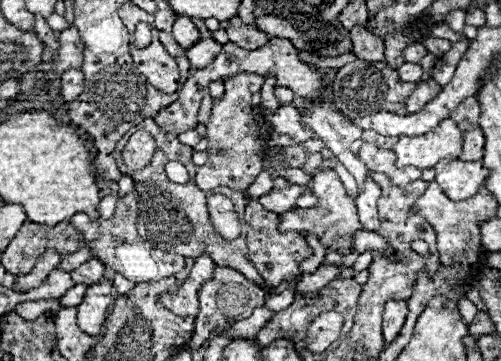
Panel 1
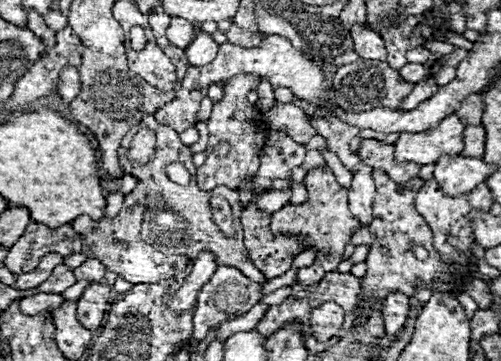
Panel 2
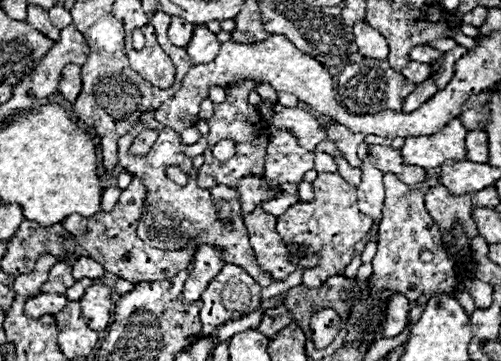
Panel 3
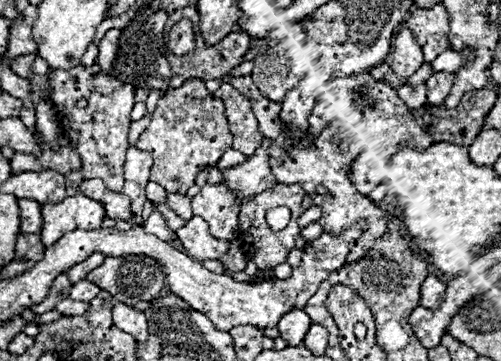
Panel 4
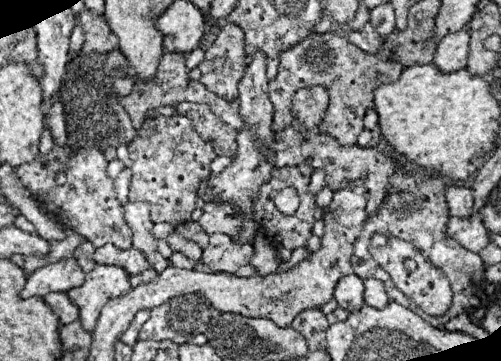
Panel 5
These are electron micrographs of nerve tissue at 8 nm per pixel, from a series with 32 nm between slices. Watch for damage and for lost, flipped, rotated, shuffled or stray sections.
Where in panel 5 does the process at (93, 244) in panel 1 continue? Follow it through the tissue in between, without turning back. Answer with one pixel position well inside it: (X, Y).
(349, 75)

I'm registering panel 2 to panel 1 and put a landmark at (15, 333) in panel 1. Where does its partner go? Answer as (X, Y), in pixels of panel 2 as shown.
(13, 328)

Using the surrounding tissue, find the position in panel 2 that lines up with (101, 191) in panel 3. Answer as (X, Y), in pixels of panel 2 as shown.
(107, 192)

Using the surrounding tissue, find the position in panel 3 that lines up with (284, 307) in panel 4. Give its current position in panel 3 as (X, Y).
(214, 60)

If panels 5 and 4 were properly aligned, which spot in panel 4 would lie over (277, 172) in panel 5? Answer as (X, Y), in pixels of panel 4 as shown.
(281, 189)

